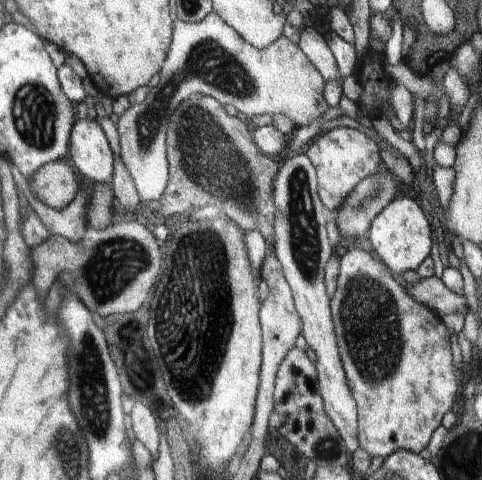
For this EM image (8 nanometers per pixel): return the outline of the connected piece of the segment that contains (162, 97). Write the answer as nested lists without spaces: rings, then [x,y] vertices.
[[[212,11],[202,22],[176,20],[170,50],[162,65],[160,80],[141,104],[135,104],[119,116],[117,131],[121,159],[132,176],[139,202],[154,202],[165,192],[169,179],[167,128],[170,116],[184,100],[197,92],[215,98],[221,105],[232,105],[251,123],[253,116],[267,118],[284,114],[295,128],[320,120],[328,110],[324,100],[325,80],[306,55],[286,37],[278,38],[268,48],[254,48],[231,26]]]

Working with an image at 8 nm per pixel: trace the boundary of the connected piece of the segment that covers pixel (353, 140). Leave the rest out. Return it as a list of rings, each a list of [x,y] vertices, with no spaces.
[[[335,128],[316,137],[303,149],[316,169],[318,194],[327,213],[335,217],[338,208],[344,204],[346,196],[362,182],[363,178],[374,176],[383,164],[377,143],[366,134],[355,128]]]

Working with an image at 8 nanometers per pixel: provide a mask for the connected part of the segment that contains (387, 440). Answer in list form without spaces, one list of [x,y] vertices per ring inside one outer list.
[[[365,248],[349,250],[340,257],[337,287],[331,298],[331,314],[340,360],[342,360],[350,394],[352,394],[352,398],[356,400],[357,404],[359,447],[368,452],[370,456],[383,459],[388,458],[396,450],[410,450],[410,452],[420,454],[421,450],[424,450],[429,445],[434,430],[439,426],[443,426],[444,414],[452,410],[452,406],[456,402],[456,394],[458,394],[458,382],[456,379],[459,372],[456,372],[457,369],[452,360],[450,330],[442,322],[442,316],[436,313],[435,310],[430,310],[427,306],[416,302],[404,290],[404,287],[394,280],[394,276],[388,272],[388,268],[386,268],[384,263],[377,258],[372,258],[369,251]]]

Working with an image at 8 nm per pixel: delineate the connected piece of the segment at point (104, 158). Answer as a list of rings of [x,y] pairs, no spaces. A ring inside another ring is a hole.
[[[76,119],[72,126],[69,150],[73,167],[94,183],[113,182],[113,154],[97,119]]]

